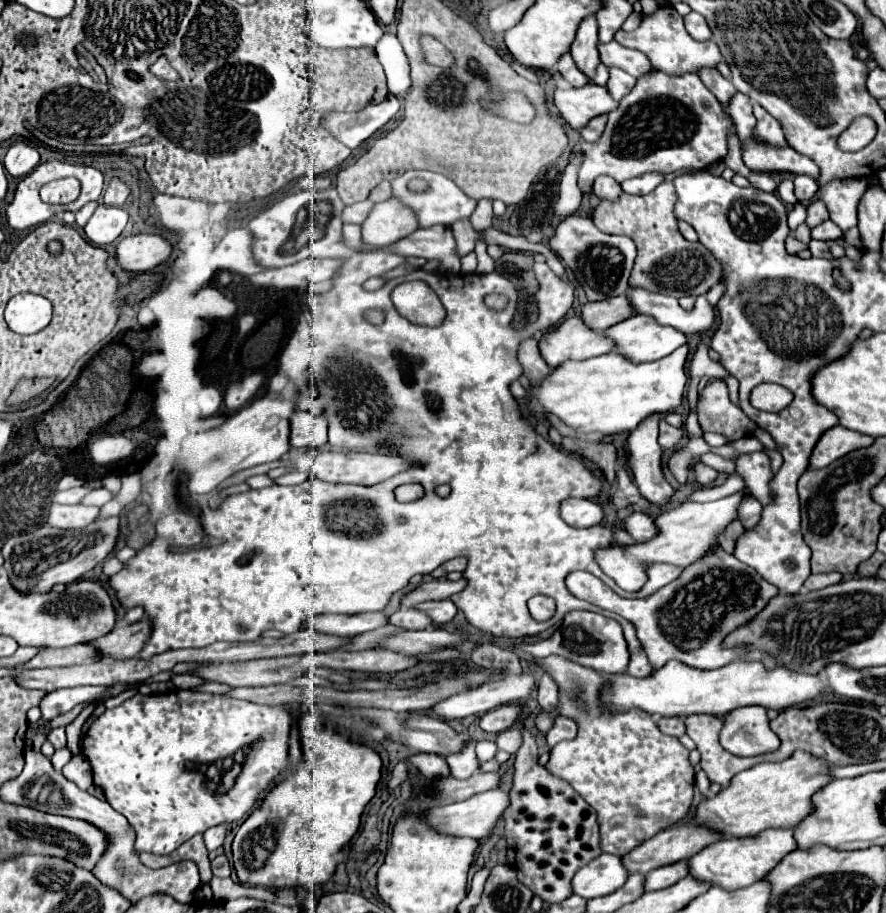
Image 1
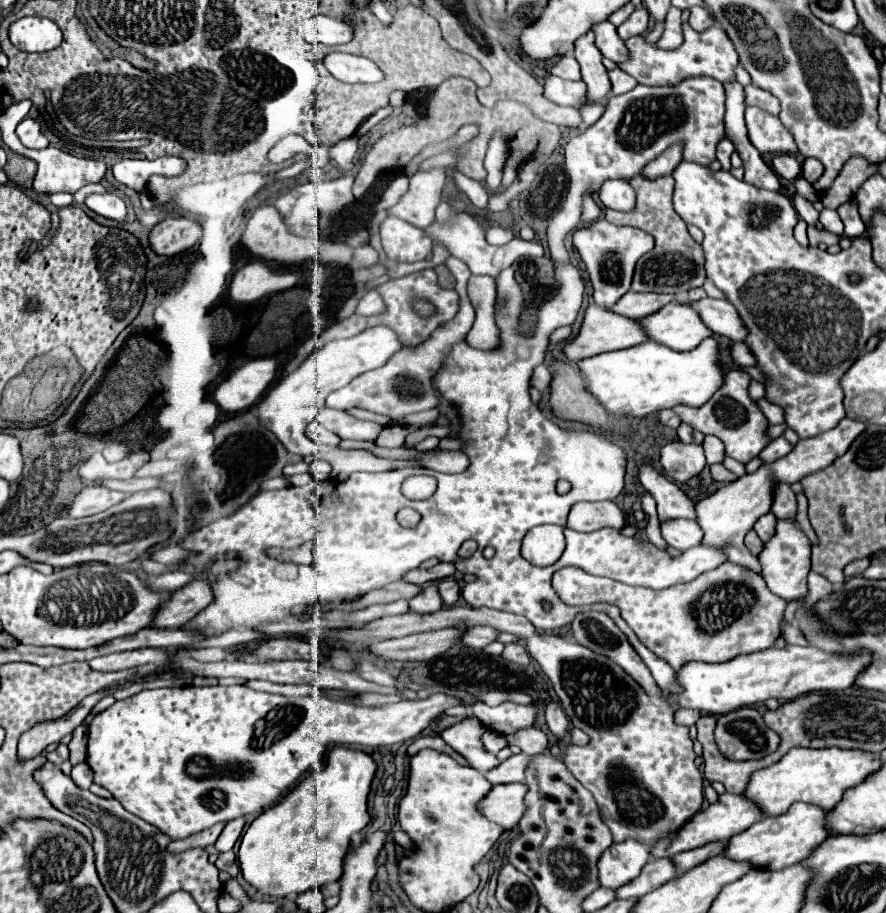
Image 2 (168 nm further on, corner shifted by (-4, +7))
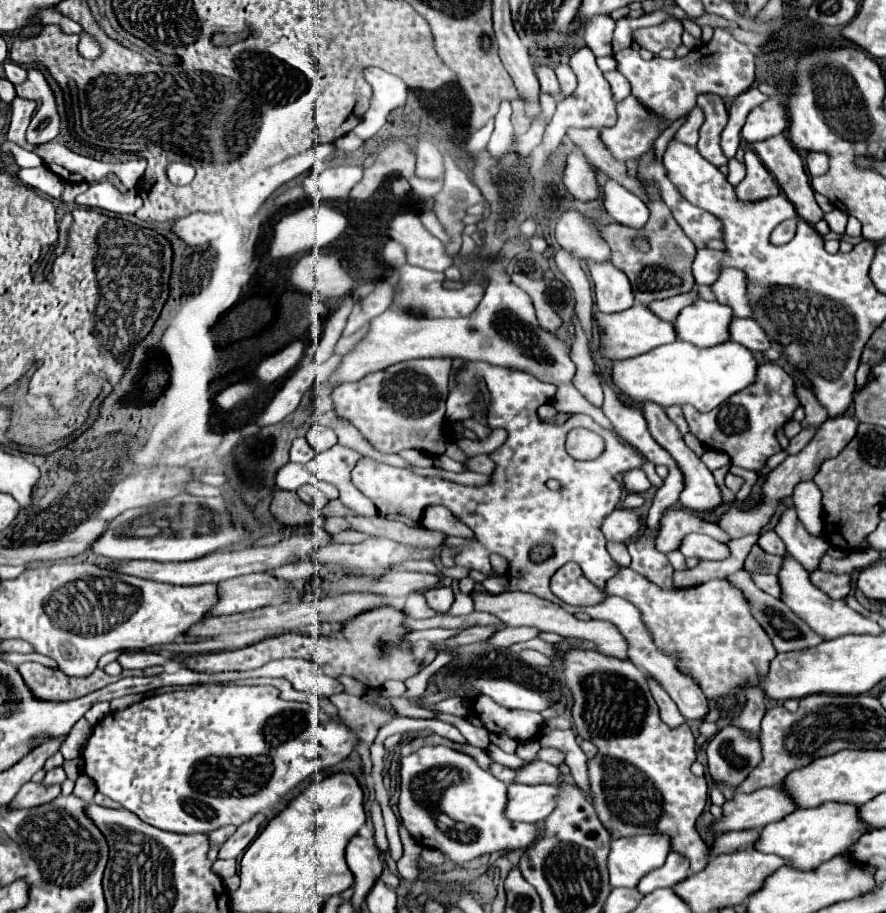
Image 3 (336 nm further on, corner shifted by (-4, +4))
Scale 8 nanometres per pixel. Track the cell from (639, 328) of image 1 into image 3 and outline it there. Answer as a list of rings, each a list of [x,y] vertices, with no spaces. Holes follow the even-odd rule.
[[[695,301],[685,307],[673,321],[677,339],[693,343],[695,347],[711,347],[729,341],[729,321],[733,313],[717,301]]]

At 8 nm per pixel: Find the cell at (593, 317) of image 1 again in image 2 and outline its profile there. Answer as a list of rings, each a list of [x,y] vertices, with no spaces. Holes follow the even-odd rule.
[[[627,292],[615,306],[613,312],[619,312],[627,318],[645,318],[651,316],[653,312],[661,310],[665,304],[675,302],[677,296],[669,294],[637,294],[637,292]]]

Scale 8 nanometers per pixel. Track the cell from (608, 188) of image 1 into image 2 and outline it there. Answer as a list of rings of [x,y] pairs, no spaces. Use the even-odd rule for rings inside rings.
[[[605,180],[599,190],[599,200],[605,208],[631,212],[635,208],[635,190],[623,180]]]

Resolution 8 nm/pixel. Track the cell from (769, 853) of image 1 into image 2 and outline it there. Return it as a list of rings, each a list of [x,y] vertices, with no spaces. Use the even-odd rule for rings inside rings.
[[[795,802],[785,814],[781,816],[765,816],[765,820],[753,824],[745,832],[733,836],[729,840],[727,850],[723,852],[731,860],[741,860],[741,862],[751,862],[755,868],[767,868],[767,870],[781,870],[793,864],[799,864],[807,860],[817,846],[829,836],[827,828],[827,810],[815,806],[815,804],[805,804],[805,802]]]

